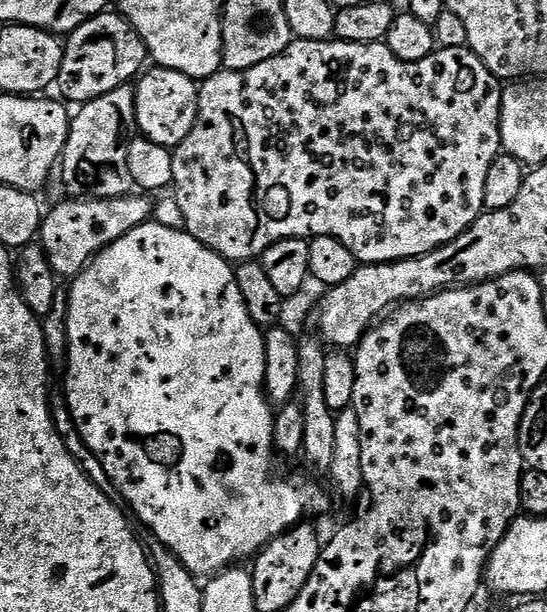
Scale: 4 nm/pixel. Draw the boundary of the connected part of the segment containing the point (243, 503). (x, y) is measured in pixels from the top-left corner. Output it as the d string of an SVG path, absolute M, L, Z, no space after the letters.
M147 222L136 226L136 230L128 230L128 234L124 234L124 238L109 244L103 252L98 253L90 261L90 265L79 276L73 277L71 284L74 285L70 288L70 305L66 308L66 396L64 396L64 402L70 408L71 416L75 420L75 426L78 427L81 438L91 448L92 454L100 460L100 465L104 466L108 478L111 479L112 486L119 492L125 507L131 513L134 511L154 531L152 536L155 541L170 549L178 557L180 563L198 578L209 578L221 572L223 568L229 568L239 562L246 562L242 560L248 559L247 561L249 561L251 558L257 557L258 553L270 541L275 540L280 534L284 534L288 529L293 528L294 525L303 523L307 518L314 518L310 516L314 516L317 512L322 512L326 508L326 496L322 493L320 485L309 484L306 480L277 480L270 473L274 468L274 456L276 457L274 446L274 418L276 412L266 394L264 332L263 329L256 326L256 322L252 322L252 318L248 314L248 306L244 306L244 298L240 294L240 286L236 282L234 274L235 269L232 267L231 261L225 260L220 254L216 254L208 246L204 246L196 238L192 238L189 232L183 229L169 229L168 226L162 226L155 222Z

